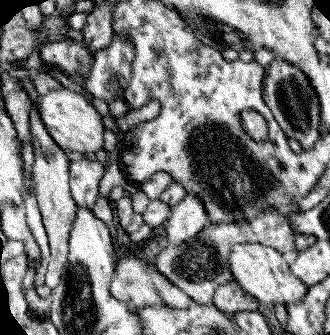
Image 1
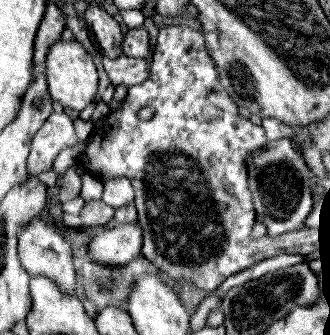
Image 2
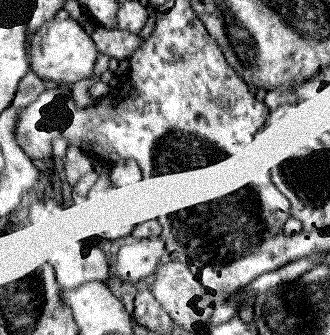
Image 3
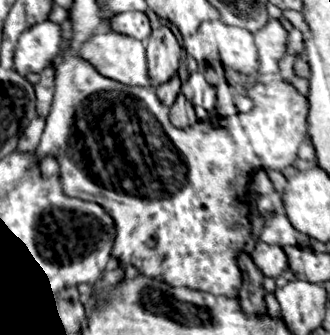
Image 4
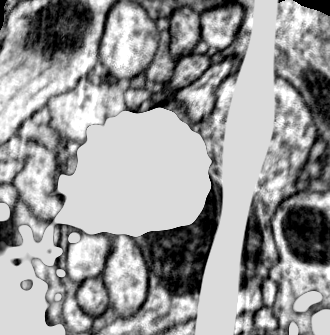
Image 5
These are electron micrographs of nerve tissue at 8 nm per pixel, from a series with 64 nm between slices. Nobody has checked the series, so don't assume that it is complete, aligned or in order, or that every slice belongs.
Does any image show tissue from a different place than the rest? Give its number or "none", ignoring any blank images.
none

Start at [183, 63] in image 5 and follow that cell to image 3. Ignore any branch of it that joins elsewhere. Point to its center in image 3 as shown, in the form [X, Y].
[132, 16]

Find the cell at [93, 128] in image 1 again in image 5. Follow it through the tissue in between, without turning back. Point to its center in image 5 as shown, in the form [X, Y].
[128, 47]

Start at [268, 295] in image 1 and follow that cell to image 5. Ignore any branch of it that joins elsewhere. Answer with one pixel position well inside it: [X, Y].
[126, 278]

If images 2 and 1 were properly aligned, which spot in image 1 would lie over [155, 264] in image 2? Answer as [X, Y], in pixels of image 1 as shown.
[228, 226]

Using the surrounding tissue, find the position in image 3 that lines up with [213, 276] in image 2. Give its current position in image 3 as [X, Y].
[242, 269]

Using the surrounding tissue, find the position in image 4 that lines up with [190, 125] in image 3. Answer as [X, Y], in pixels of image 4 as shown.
[173, 200]

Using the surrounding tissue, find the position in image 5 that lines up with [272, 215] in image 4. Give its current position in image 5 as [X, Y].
[157, 86]

